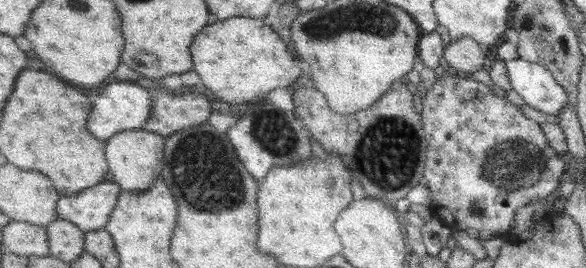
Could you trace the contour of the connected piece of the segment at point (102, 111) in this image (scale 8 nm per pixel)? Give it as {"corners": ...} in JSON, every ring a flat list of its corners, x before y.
{"corners":[[137,81,127,83,111,83,101,87,105,93,99,101,94,101,95,117,91,117,91,133,95,137,108,142,112,137,128,130,145,129,146,125,154,115,154,91,147,89]]}

